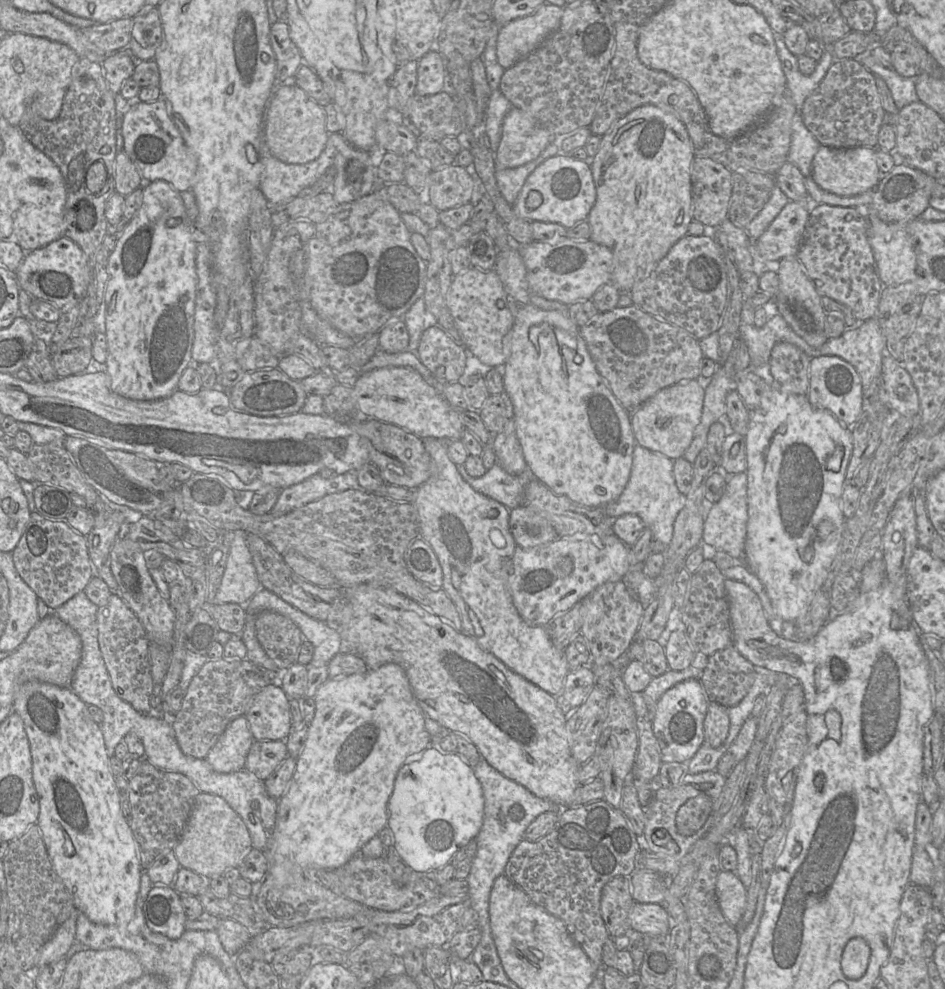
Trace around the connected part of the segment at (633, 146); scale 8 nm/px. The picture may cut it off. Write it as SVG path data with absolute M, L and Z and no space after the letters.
M644 105L632 110L617 120L609 131L601 137L598 153L591 159L591 170L597 197L588 216L588 223L591 227L590 240L611 250L613 261L610 283L615 285L621 292L628 293L635 281L647 276L657 263L666 256L671 247L688 233L688 226L693 220L691 214L691 165L694 158L693 145L685 125L673 114L665 112L654 105Z

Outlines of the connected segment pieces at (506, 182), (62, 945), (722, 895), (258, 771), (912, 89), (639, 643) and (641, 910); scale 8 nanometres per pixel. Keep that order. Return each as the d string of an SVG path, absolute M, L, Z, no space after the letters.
M553 141L535 160L516 168L496 170L496 183L504 199L511 206L514 205L527 177L541 163L559 153L561 153L561 151L558 141Z
M73 913L56 929L52 937L43 945L37 957L37 969L65 958L69 949L76 941L77 917L78 913Z
M721 870L717 875L715 893L724 917L736 927L745 909L747 888L734 871Z
M254 740L246 757L245 769L265 781L287 756L285 740Z
M870 54L863 55L859 61L874 76L880 77L886 82L899 110L908 104L919 101L916 91L916 78L899 75L894 69L886 68L876 62Z
M634 639L627 655L628 658L640 662L653 678L661 676L669 669L664 646L657 640Z
M634 902L628 918L630 927L644 936L666 935L671 928L668 912L657 903Z

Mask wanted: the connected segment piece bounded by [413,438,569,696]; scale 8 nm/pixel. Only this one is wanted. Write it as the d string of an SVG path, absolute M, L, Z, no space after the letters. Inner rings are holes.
M425 438L422 439L424 447L431 457L432 461L432 473L428 480L420 487L414 490L413 504L417 509L419 516L420 537L423 538L434 550L443 571L443 586L442 589L447 593L450 599L455 604L462 621L463 632L472 637L479 646L485 651L493 654L501 662L505 664L513 672L519 674L529 682L537 685L544 691L553 696L557 696L563 689L565 678L569 672L564 650L557 648L552 642L547 627L544 626L532 626L527 624L519 615L516 607L514 606L512 595L509 589L508 576L509 576L509 560L512 558L516 543L509 529L509 513L510 510L501 503L493 500L483 494L476 492L460 475L457 469L457 465L454 464L448 457L447 446L449 440L447 439L434 439ZM493 530L498 530L506 541L506 545L503 548L498 548L491 541L490 534Z

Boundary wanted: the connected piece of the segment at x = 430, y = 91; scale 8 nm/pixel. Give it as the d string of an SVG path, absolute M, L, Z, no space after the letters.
M432 48L418 60L415 94L430 96L441 92L444 87L445 75L444 57L436 48Z

